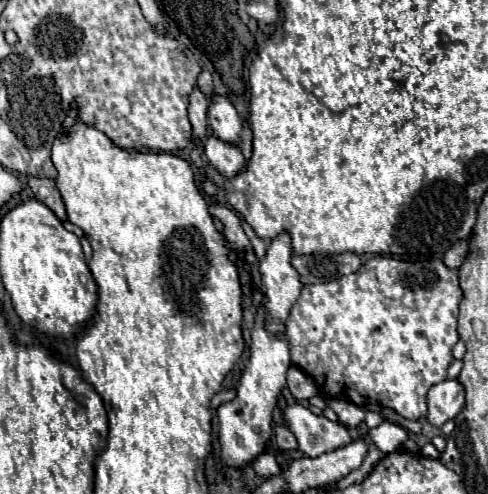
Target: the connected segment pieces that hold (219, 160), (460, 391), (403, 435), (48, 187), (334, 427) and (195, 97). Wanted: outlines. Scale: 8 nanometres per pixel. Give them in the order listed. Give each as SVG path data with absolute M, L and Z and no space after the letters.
M210 136L206 140L206 156L208 160L226 176L234 176L236 172L242 170L242 164L244 164L244 156L242 156L242 150L238 144L232 144L232 142L226 142L226 140L220 140L216 136Z
M444 380L428 390L428 422L440 428L444 422L454 418L464 406L464 388L458 380Z
M384 420L378 428L370 430L370 436L374 444L380 448L380 452L390 454L390 452L396 452L398 446L408 438L408 432L402 426Z
M30 176L30 178L28 178L28 186L30 186L30 190L34 192L34 198L36 198L36 200L40 200L42 204L46 204L62 222L68 220L66 208L64 208L64 202L62 202L62 196L60 196L54 180Z
M300 402L286 404L282 414L284 414L286 426L298 440L298 450L308 458L316 458L326 452L334 452L352 442L346 426L332 422L324 416L312 414Z
M194 86L192 94L190 94L190 106L188 106L188 116L192 122L192 132L194 132L194 140L202 140L206 136L206 110L208 110L208 96Z

